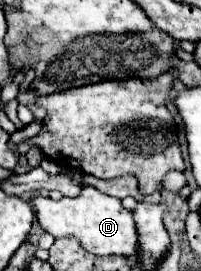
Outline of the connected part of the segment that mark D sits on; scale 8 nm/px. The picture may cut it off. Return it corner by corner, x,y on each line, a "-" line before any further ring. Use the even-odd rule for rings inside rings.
84,187
78,197
62,197
54,201
50,197
34,197
32,199
38,223
54,237
74,235
82,241
86,251
94,255
138,255
138,231
132,219
132,213
122,207
120,199
100,193
94,187

